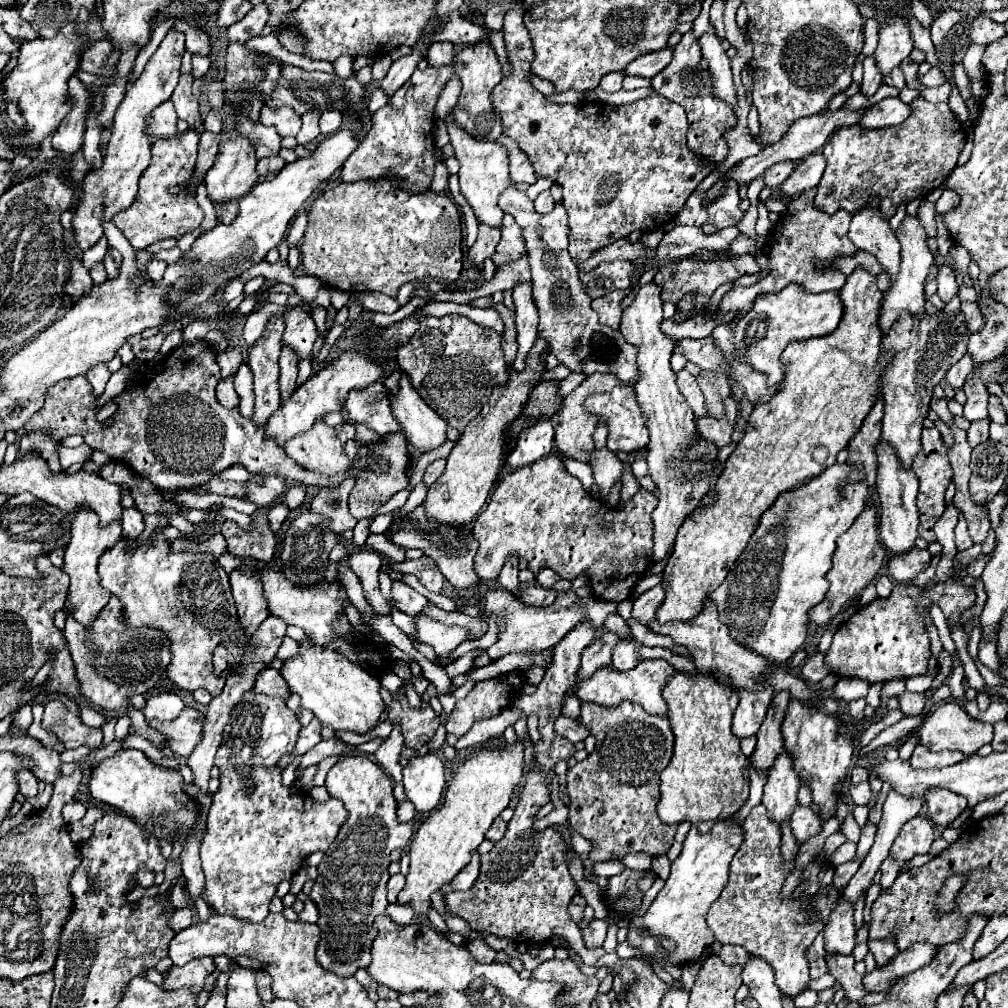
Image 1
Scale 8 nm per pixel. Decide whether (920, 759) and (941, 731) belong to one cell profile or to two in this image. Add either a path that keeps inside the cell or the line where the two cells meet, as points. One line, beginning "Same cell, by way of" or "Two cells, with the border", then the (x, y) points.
Two cells, with the border (919, 743), (928, 745), (929, 747), (931, 747), (933, 751), (936, 752), (941, 752), (942, 750), (957, 750), (963, 752), (967, 757)

